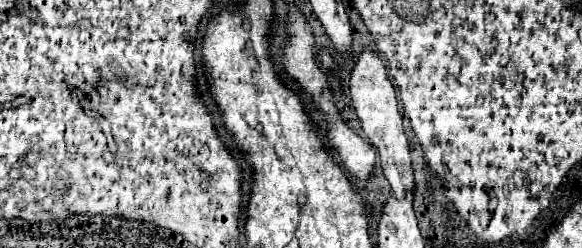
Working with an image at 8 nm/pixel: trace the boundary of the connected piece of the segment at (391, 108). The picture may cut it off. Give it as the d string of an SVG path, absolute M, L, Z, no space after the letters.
M363 50L355 62L355 68L351 72L351 98L353 98L353 106L361 120L367 140L377 148L379 162L385 172L385 178L391 184L393 196L405 198L405 194L415 188L413 166L411 166L411 156L409 156L409 142L403 130L403 118L401 118L399 106L397 106L395 86L389 80L381 58L371 50Z

